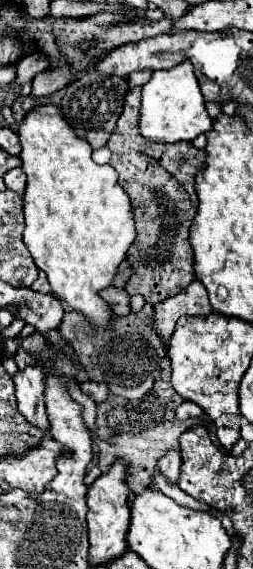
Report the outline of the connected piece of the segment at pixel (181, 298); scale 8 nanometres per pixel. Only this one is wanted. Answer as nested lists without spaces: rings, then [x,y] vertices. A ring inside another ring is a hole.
[[[193,281],[183,291],[157,303],[153,311],[155,311],[153,329],[157,329],[157,335],[161,337],[163,345],[167,345],[175,329],[175,323],[181,315],[209,315],[211,305],[209,305],[205,287],[199,281]]]

